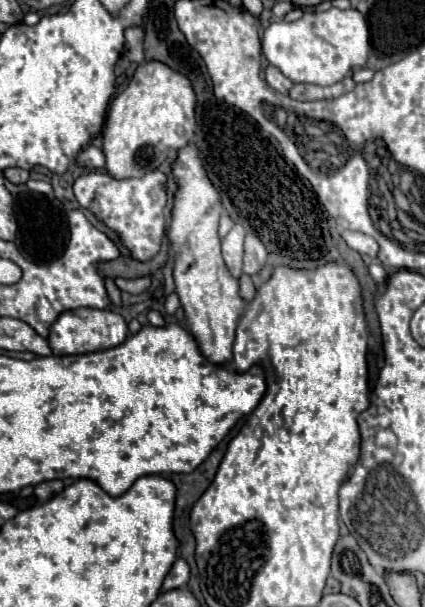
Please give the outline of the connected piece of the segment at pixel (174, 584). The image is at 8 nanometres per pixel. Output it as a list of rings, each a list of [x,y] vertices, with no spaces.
[[[177,558],[171,572],[167,574],[165,582],[163,582],[163,590],[171,590],[171,588],[181,588],[185,586],[189,580],[189,564],[183,558]]]

